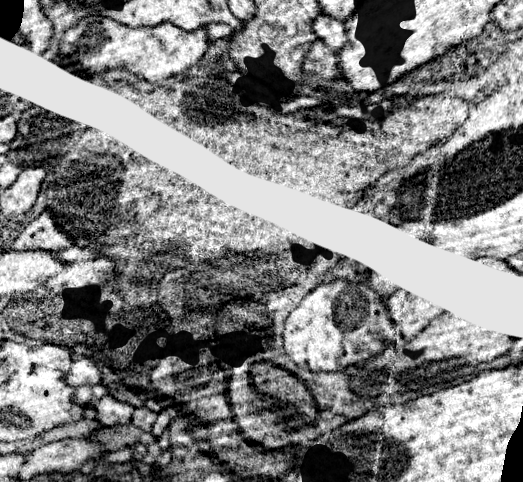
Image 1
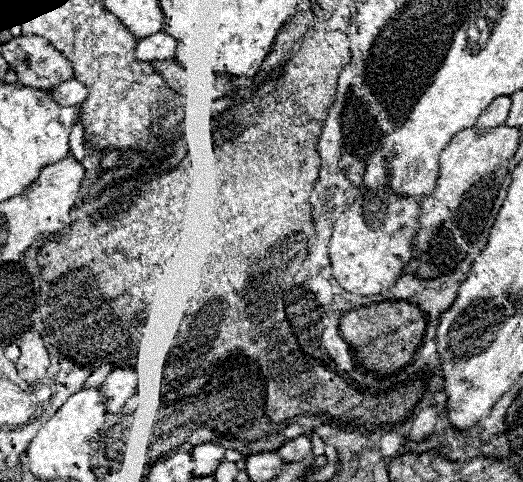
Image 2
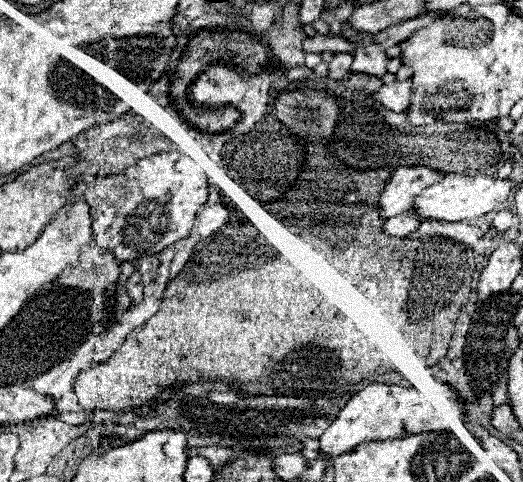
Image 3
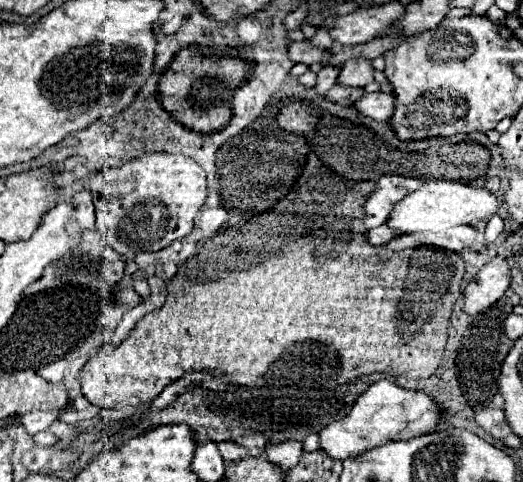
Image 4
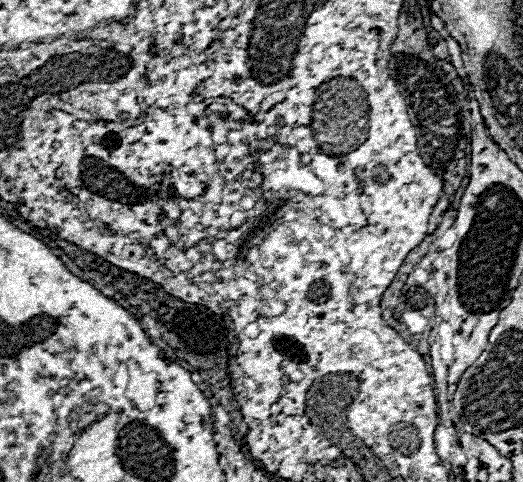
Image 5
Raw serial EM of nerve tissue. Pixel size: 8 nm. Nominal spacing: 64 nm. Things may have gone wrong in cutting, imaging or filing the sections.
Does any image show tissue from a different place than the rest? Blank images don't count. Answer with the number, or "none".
5

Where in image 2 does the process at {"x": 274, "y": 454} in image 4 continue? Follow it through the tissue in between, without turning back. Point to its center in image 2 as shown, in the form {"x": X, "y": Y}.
{"x": 72, "y": 92}

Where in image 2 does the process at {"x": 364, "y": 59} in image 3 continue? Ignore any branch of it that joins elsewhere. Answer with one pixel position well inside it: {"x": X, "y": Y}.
{"x": 261, "y": 467}

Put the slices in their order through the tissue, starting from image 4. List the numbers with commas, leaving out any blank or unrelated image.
4, 3, 1, 2

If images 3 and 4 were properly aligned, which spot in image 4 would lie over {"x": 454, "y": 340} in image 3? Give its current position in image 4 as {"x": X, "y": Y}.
{"x": 448, "y": 346}

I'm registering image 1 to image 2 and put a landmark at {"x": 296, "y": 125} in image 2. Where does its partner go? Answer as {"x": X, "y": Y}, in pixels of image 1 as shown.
{"x": 365, "y": 158}

